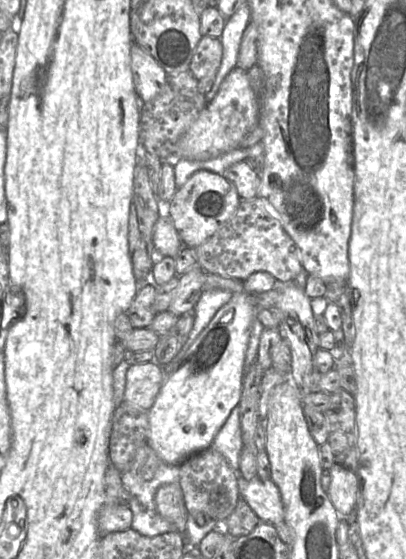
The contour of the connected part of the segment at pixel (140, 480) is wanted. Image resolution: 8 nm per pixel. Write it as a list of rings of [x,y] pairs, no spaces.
[[[143,443],[136,450],[129,469],[121,474],[123,486],[130,494],[129,507],[133,513],[131,529],[147,537],[154,537],[169,532],[178,532],[175,524],[162,518],[155,506],[155,494],[163,485],[179,484],[179,465],[171,465],[162,461],[147,443]]]

